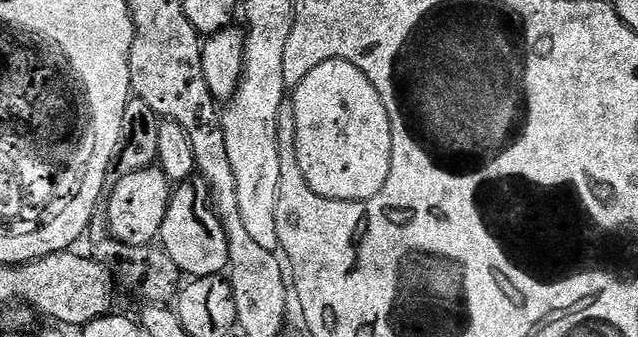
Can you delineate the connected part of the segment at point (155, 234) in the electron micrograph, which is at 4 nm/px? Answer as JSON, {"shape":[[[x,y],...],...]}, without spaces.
{"shape":[[[157,165],[121,177],[105,199],[107,230],[117,241],[134,247],[152,246],[163,234],[163,222],[171,204],[173,185]]]}

